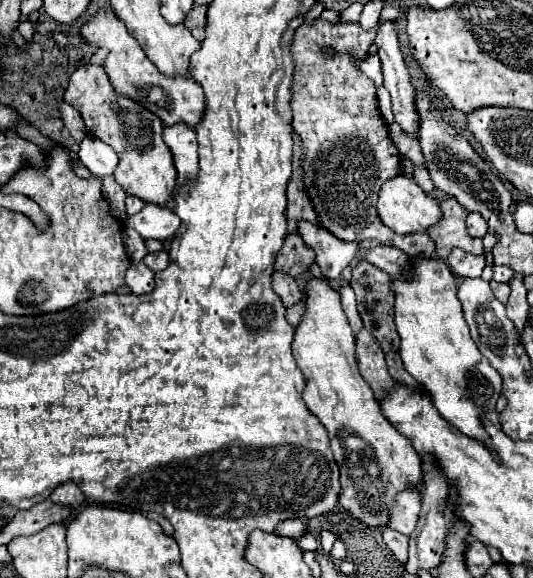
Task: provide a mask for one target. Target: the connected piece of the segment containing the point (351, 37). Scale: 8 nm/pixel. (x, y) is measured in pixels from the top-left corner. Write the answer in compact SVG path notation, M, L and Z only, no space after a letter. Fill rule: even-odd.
M317 18L317 20L313 20L313 22L303 24L303 26L297 30L297 34L295 34L295 40L293 40L295 76L293 76L293 102L291 102L291 108L293 108L293 130L295 130L295 134L299 134L299 138L303 140L303 182L305 182L305 192L309 194L309 200L313 202L313 206L315 206L315 210L317 210L317 216L319 216L319 220L321 220L321 224L323 224L323 228L329 230L331 234L335 234L337 238L341 238L341 240L345 240L345 242L379 240L381 244L395 246L395 248L403 250L407 256L411 256L411 254L421 254L421 252L423 252L425 256L431 258L431 256L435 256L435 246L433 246L433 240L429 240L429 234L427 234L427 232L415 232L415 234L407 234L407 236L395 234L393 230L389 230L389 228L381 222L381 218L379 218L379 214L377 214L377 208L375 208L377 196L379 196L379 190L381 190L381 184L401 174L401 154L399 154L399 150L395 148L395 144L391 142L391 138L389 138L389 128L387 128L387 124L385 124L385 120L383 120L383 116L381 116L381 112L379 112L377 88L375 88L373 80L367 78L367 76L355 66L355 62L369 58L369 46L375 42L373 30L377 30L377 26L371 28L371 30L363 30L363 28L359 26L359 22L337 22L337 24L331 24L331 22L323 20L323 18ZM325 48L331 48L333 54L331 54L331 56L325 54Z

